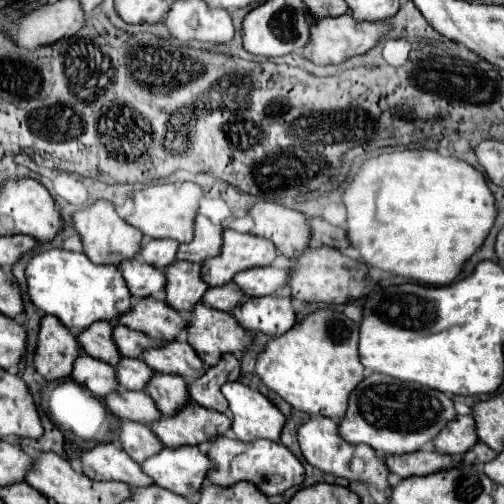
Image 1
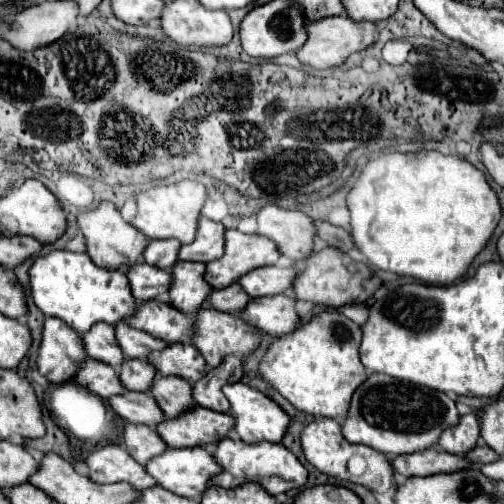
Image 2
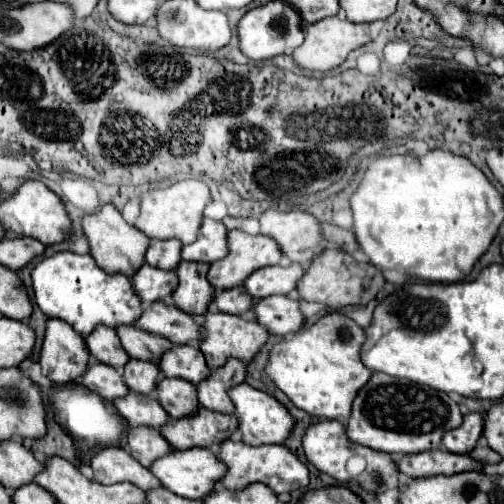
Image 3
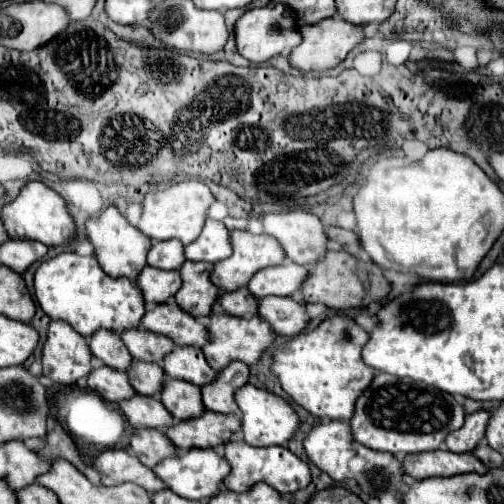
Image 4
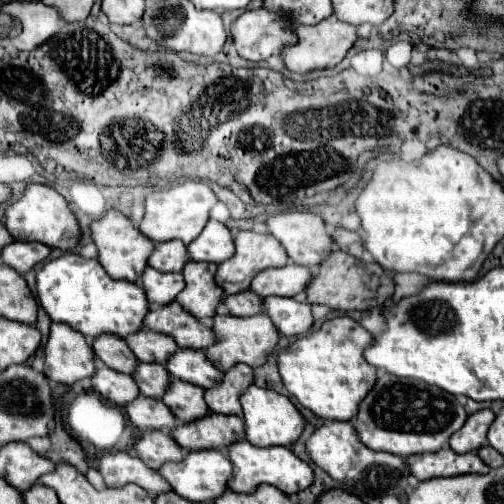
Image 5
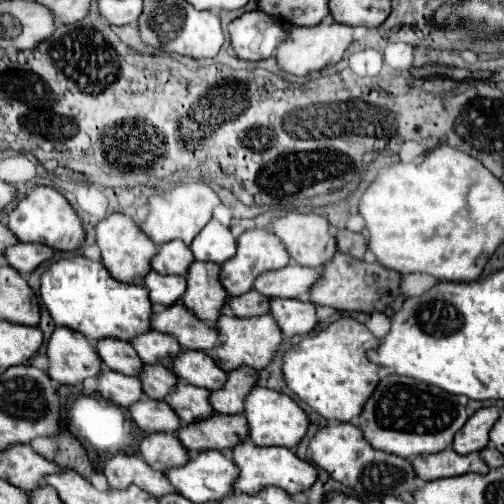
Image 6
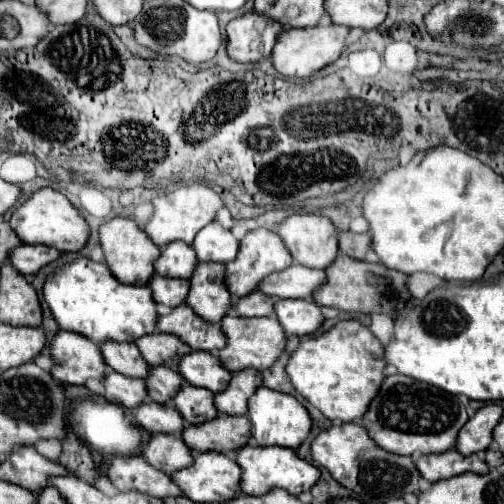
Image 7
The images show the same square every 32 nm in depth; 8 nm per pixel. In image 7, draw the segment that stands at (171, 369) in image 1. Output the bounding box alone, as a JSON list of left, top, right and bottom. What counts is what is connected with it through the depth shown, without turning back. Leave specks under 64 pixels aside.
[178,352,232,394]

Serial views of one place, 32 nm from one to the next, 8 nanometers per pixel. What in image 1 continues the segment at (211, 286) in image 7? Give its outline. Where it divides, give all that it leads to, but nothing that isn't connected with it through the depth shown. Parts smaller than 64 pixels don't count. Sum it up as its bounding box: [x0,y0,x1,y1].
[166,260,208,312]

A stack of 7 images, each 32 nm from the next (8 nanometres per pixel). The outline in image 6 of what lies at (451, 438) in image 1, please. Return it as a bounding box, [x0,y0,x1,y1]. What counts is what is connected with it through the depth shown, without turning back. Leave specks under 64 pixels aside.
[454,406,500,454]

